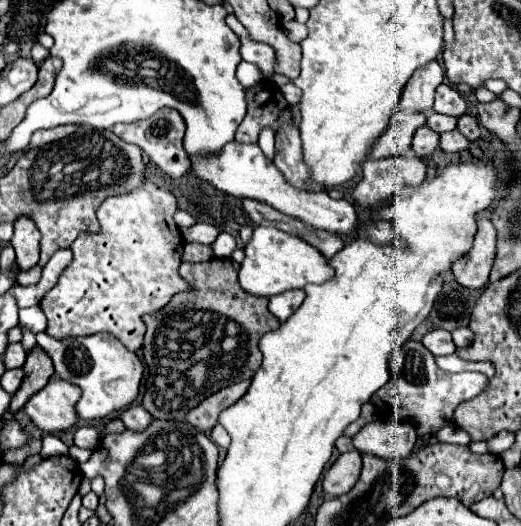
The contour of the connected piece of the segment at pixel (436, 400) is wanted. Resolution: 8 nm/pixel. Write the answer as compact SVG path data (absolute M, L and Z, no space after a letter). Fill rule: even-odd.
M408 340L390 356L390 380L376 392L370 403L384 412L384 420L414 424L418 434L438 432L452 420L452 412L460 402L466 402L488 386L488 376L482 372L450 374L436 366L434 356L420 342Z

